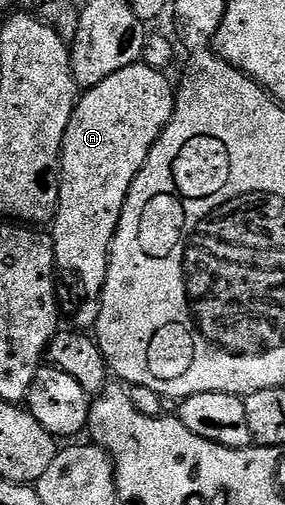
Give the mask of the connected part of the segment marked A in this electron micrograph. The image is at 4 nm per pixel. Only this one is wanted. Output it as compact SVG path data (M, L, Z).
M139 60L120 72L112 72L100 84L89 87L79 97L72 120L64 132L62 145L62 179L58 182L58 211L54 213L52 237L54 240L54 264L57 273L70 285L70 294L78 305L78 315L73 325L79 331L90 332L98 325L98 307L110 263L110 246L120 224L122 209L134 177L144 168L144 160L152 152L156 140L166 130L174 115L175 83L165 78L157 66L147 66Z

